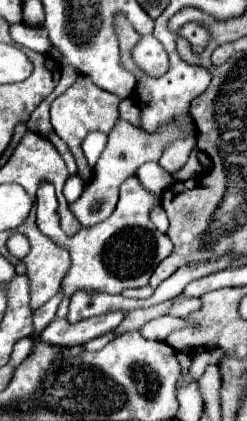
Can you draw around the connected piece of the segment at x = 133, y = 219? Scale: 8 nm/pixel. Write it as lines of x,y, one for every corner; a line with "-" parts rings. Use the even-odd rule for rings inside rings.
128,177
120,185
120,201
114,213
106,221
92,227
80,227
76,235
68,237
58,223
54,185
48,181
42,181
36,193
36,225
56,245
66,247
72,257
72,267
62,281
62,293
66,297
72,297
72,293
76,291
116,295
128,287
148,285
158,263
172,253
172,241
166,235
162,235
148,217
150,209
158,201
160,197
144,191
136,177

